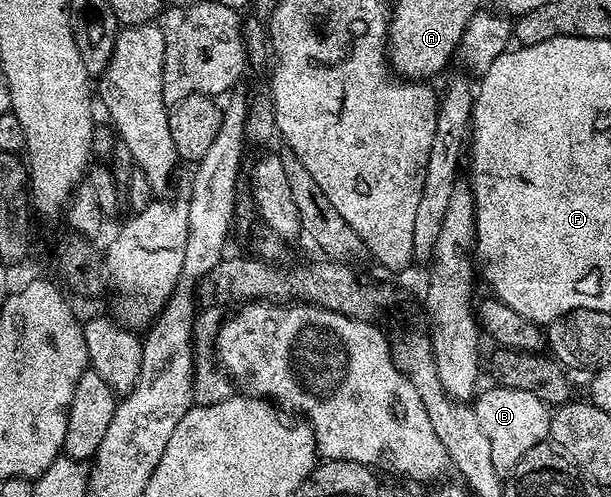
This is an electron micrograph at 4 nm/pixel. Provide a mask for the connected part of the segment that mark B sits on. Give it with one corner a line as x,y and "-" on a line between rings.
492,386
476,396
472,408
488,444
491,445
491,465
495,465
498,475
505,477
513,472
519,461
523,461
526,453
535,449
535,445
549,439
551,407
535,397
535,393
527,393
527,389

